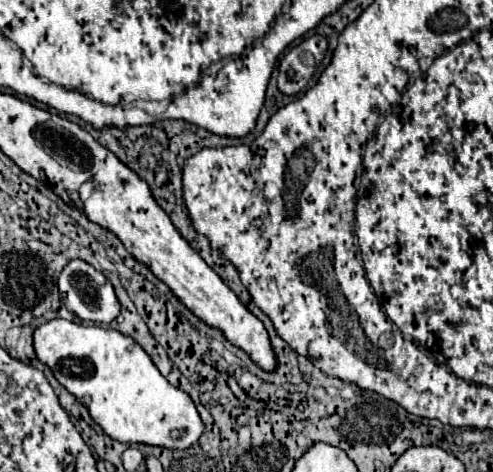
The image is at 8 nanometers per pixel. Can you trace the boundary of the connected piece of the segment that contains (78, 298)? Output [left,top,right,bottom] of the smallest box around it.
[60,259,120,323]

